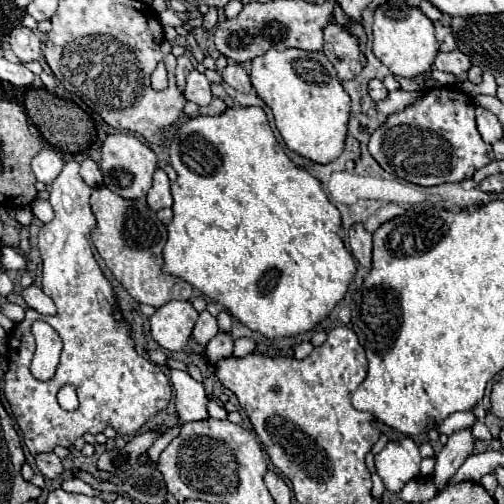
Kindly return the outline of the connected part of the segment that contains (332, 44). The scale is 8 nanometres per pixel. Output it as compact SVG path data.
M329 23L325 27L323 53L337 69L337 75L341 81L353 79L363 69L357 39L345 27L341 27L337 23Z

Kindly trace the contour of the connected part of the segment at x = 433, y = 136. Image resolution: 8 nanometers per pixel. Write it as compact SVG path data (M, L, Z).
M443 87L427 91L413 107L389 115L389 119L375 129L369 139L371 157L391 175L415 185L441 185L471 179L473 173L491 161L491 145L487 145L475 127L475 105L461 89Z

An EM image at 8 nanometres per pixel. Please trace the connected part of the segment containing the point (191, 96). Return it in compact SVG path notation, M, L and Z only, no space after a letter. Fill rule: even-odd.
M193 69L187 75L187 87L185 87L185 99L193 101L197 105L209 105L211 103L211 87L203 73Z

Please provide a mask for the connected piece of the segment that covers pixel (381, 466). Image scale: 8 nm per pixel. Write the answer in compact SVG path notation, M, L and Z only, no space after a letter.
M405 437L389 441L381 453L375 455L375 469L387 491L399 493L405 483L419 477L421 455L413 439Z

